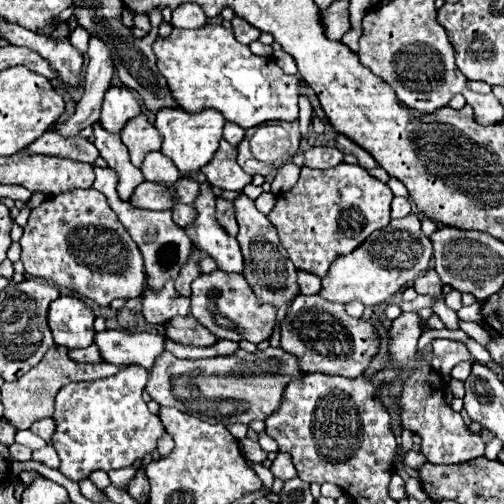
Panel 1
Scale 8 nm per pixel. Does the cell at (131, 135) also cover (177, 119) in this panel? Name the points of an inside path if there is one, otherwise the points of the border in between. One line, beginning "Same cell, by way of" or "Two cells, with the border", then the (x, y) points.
Two cells, with the border (154, 124), (155, 128), (159, 130), (160, 135), (162, 135), (163, 137), (160, 151)

